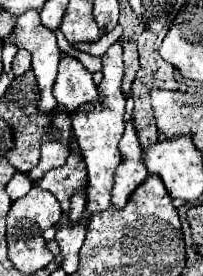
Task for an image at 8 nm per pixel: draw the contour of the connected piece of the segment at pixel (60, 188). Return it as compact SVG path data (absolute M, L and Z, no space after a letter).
M71 144L71 154L67 158L67 164L61 168L55 168L51 172L47 172L37 186L49 190L51 194L57 196L57 200L61 202L63 212L69 212L69 198L71 194L75 194L79 188L87 190L87 168L83 164L81 152L77 150L77 144Z

